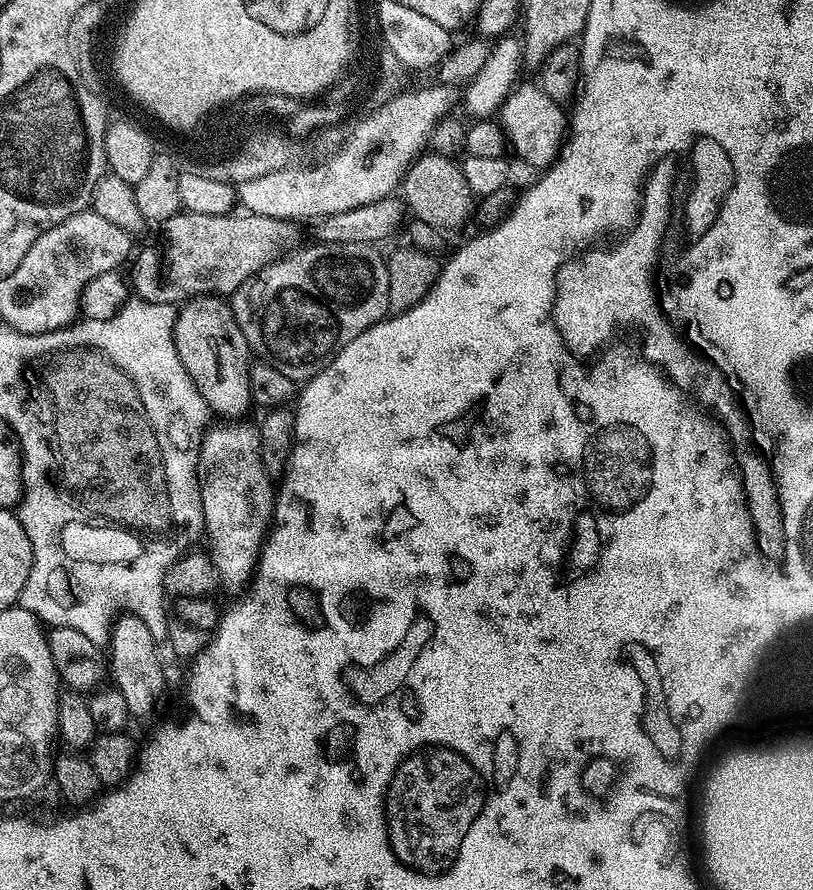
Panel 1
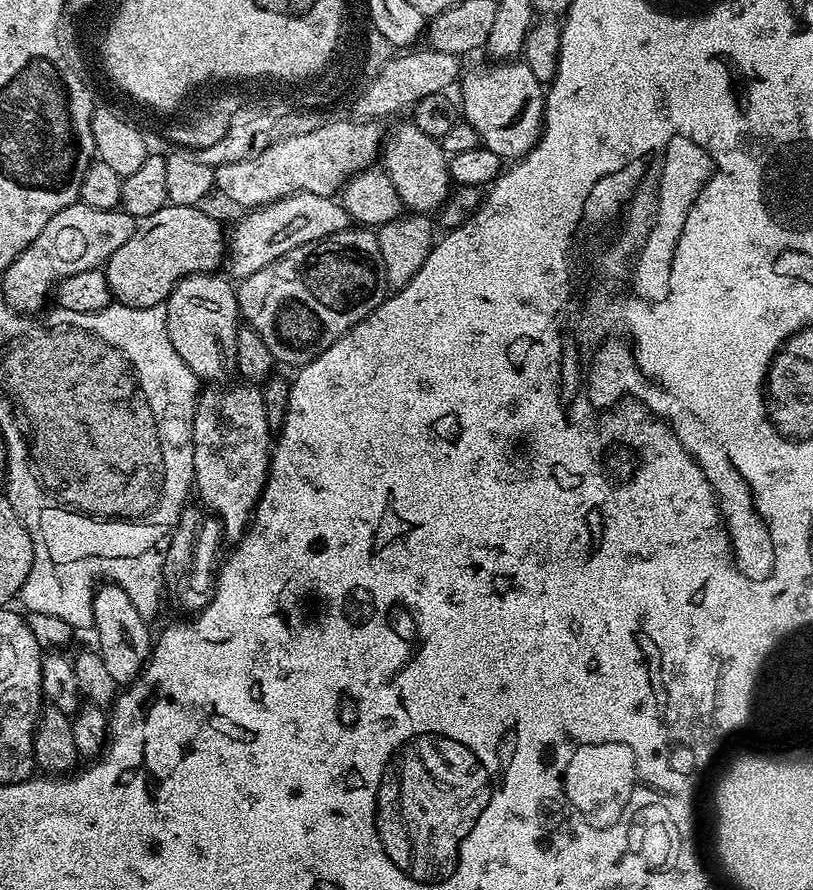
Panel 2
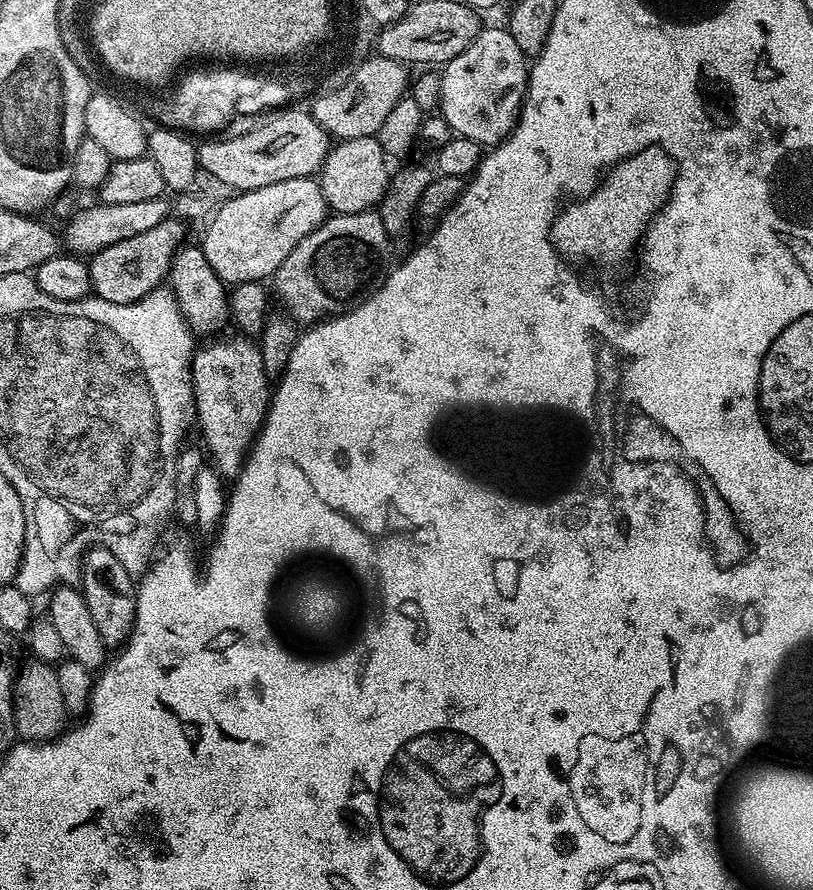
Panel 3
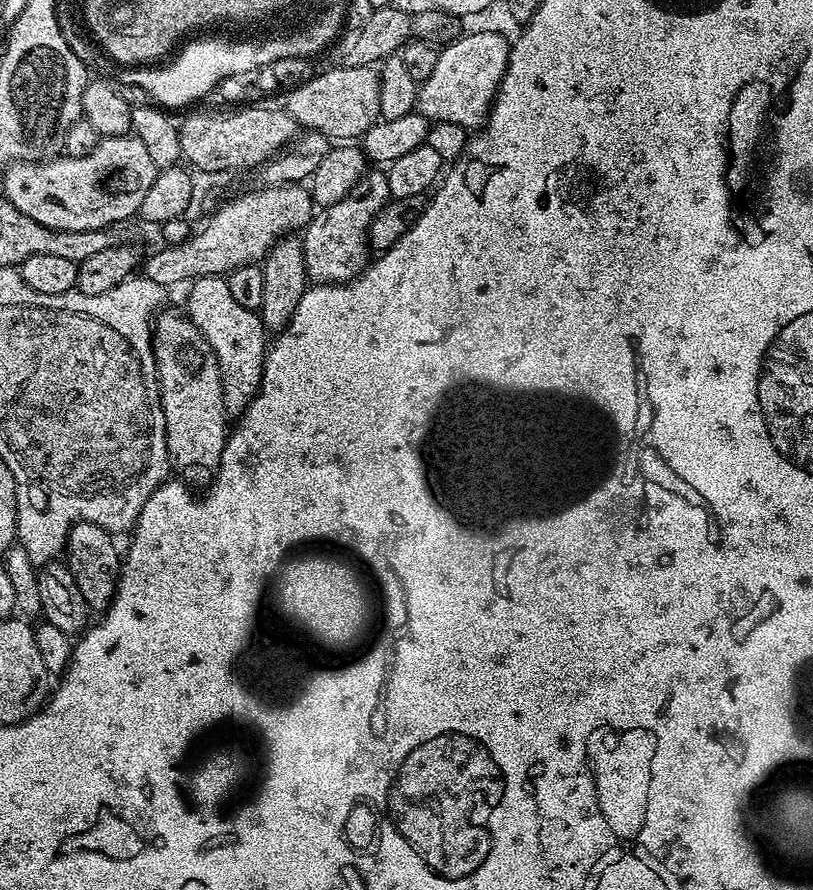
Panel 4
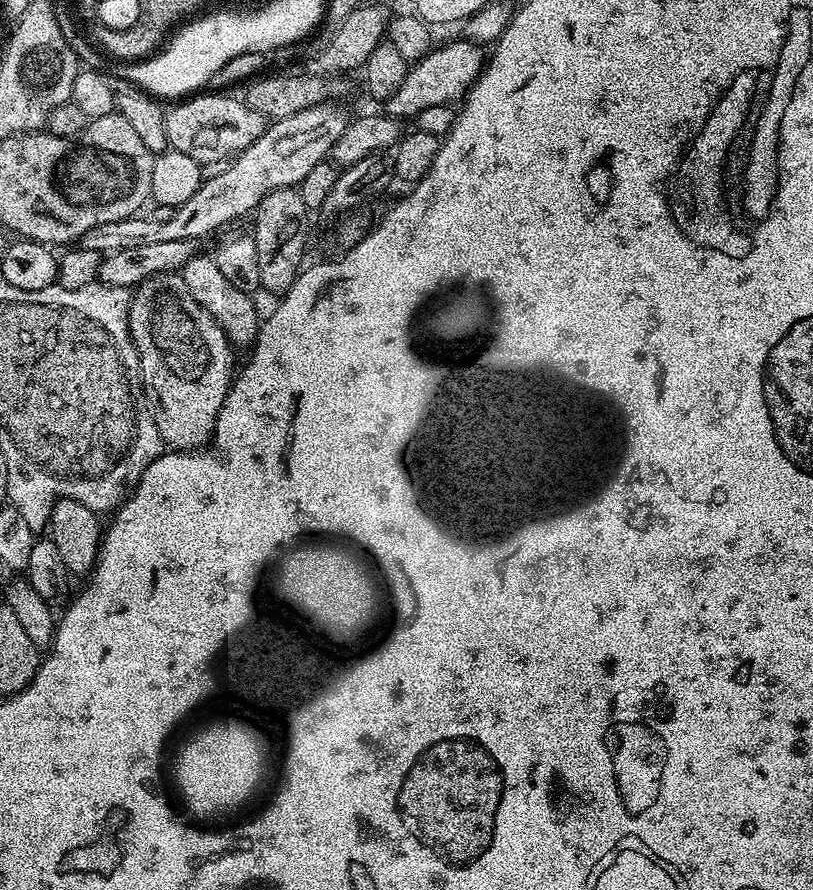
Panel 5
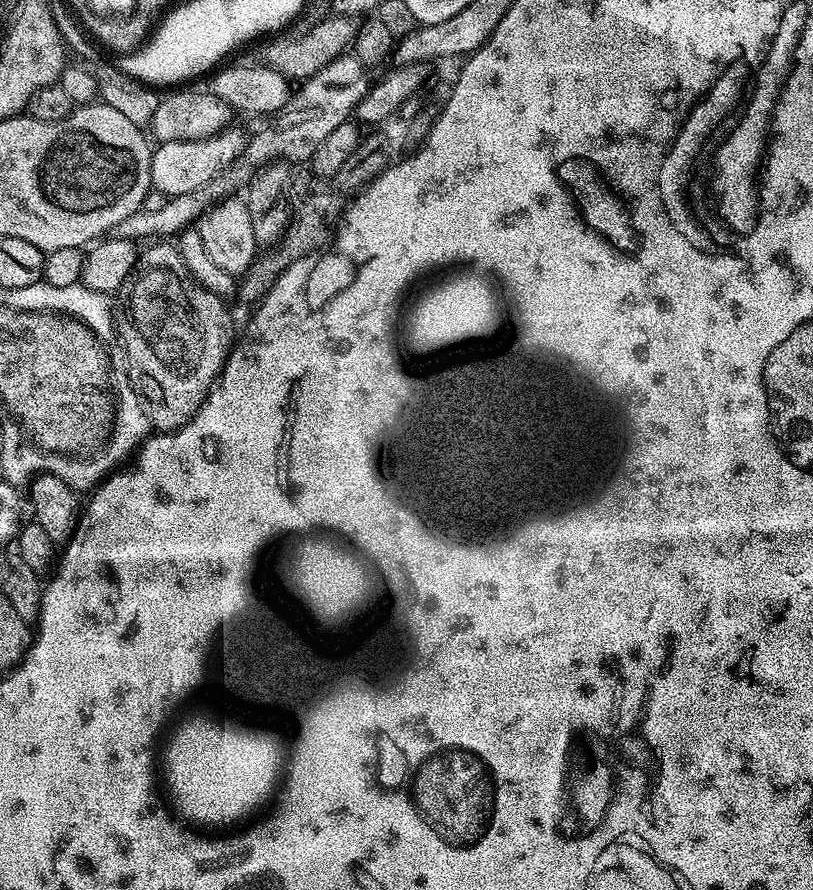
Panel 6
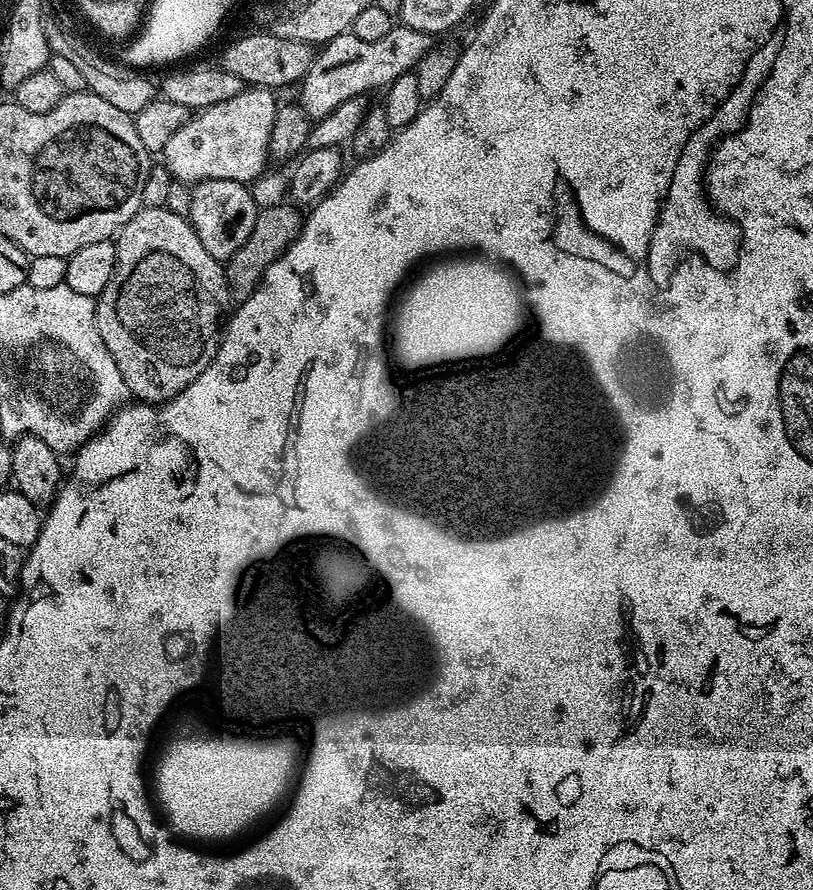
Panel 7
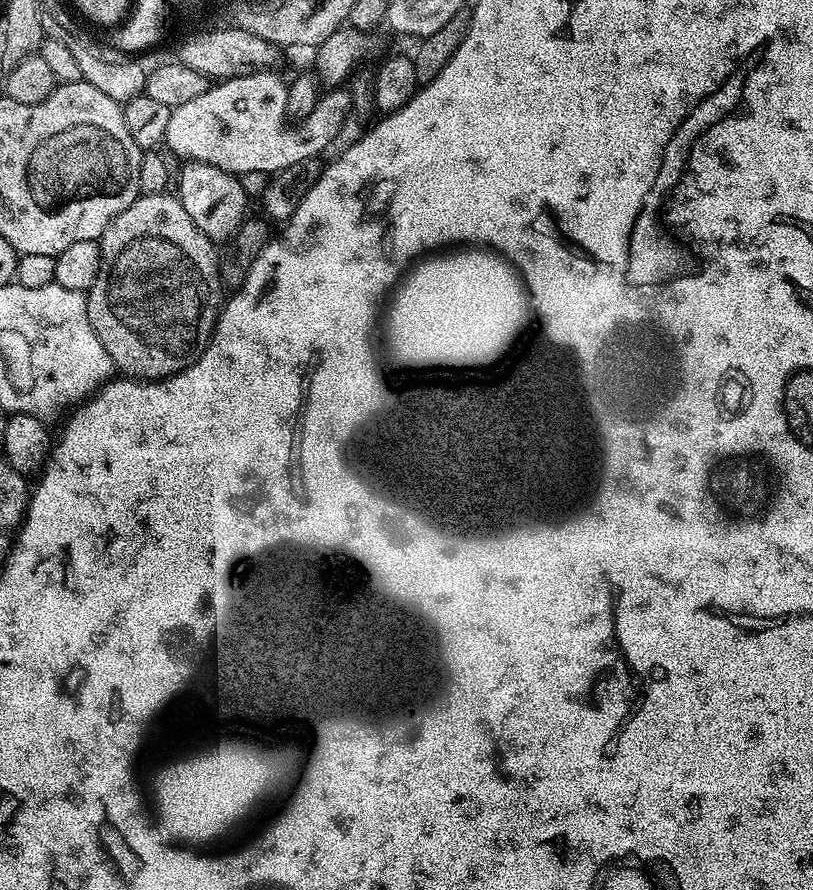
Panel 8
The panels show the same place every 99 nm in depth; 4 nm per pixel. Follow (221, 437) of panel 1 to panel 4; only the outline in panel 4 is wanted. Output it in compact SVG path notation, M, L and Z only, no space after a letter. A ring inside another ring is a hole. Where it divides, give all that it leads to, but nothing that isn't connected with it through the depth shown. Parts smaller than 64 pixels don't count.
M195 277L189 287L186 314L202 330L219 362L225 413L229 417L239 417L260 388L268 349L267 328L255 309L241 306L235 301L225 277Z

